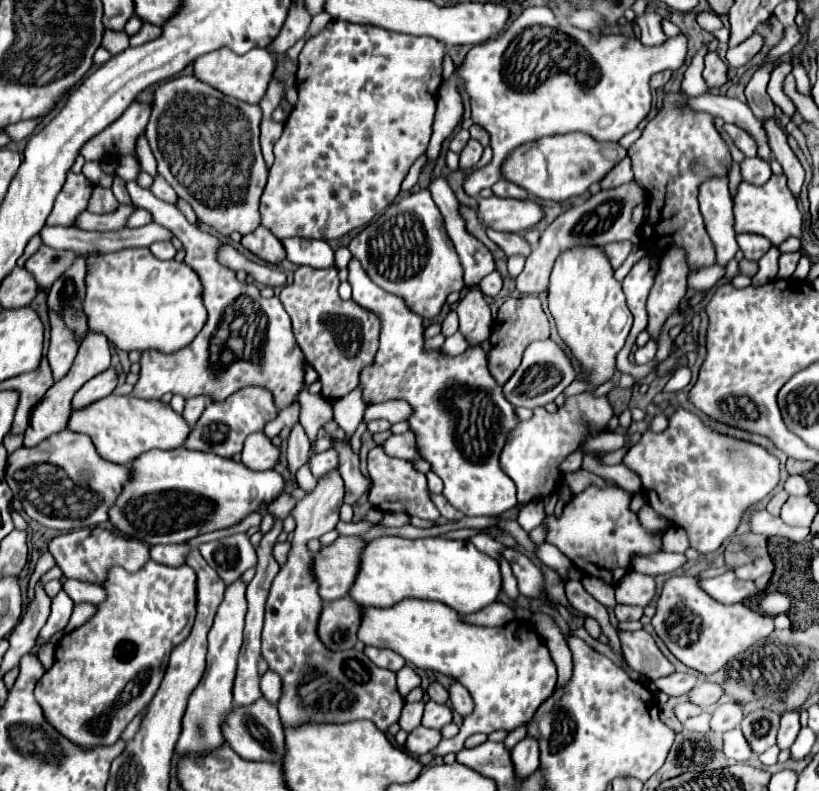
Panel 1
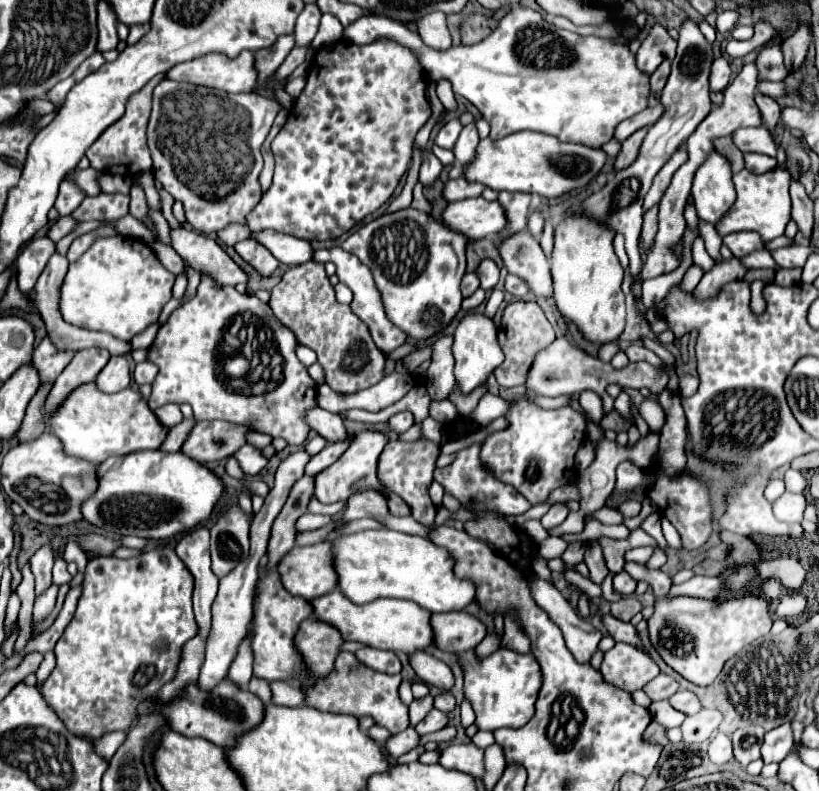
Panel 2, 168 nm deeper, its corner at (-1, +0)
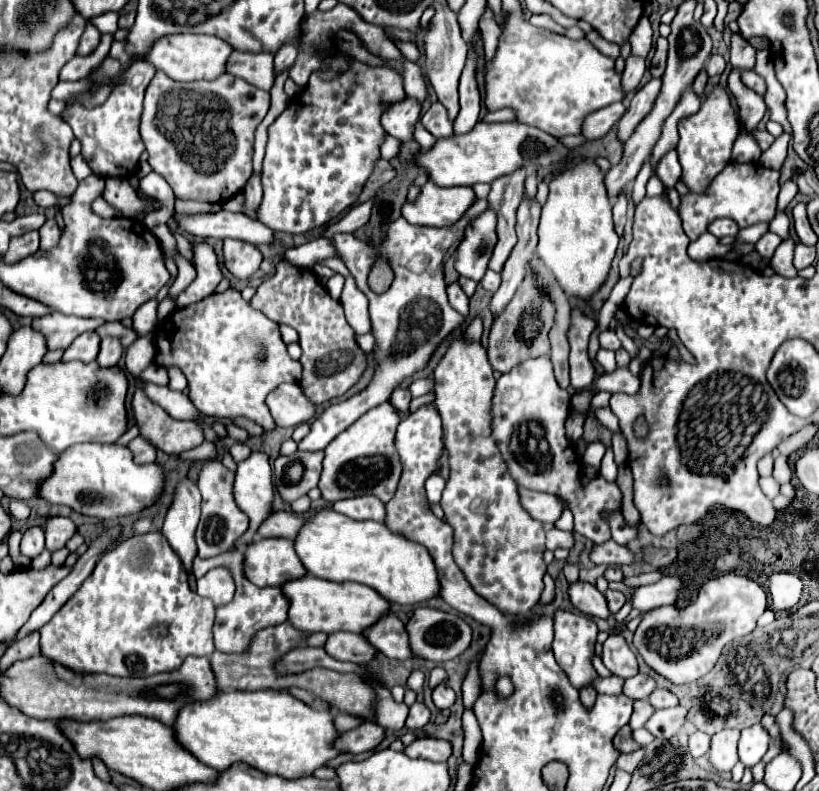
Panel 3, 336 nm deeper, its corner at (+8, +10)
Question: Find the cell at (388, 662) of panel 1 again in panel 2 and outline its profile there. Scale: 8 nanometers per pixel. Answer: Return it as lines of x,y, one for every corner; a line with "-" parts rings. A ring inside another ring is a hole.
363,647
355,653
367,667
381,671
381,673
401,673
401,661
393,651
379,651
373,647

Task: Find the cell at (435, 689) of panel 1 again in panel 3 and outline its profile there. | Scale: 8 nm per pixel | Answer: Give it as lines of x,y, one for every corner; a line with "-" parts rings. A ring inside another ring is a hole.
438,685
434,691
432,691
432,701
434,705
442,711
442,709
448,709
454,705
454,691
448,687
448,685

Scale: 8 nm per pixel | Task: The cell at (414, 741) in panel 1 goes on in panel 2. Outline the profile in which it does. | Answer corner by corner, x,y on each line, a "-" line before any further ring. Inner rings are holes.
407,727
405,731
393,735
389,741
387,741
387,751
389,755
395,755
395,757
401,757
405,753
409,753
411,749
415,749
419,745
421,737
419,733
413,729
413,727

